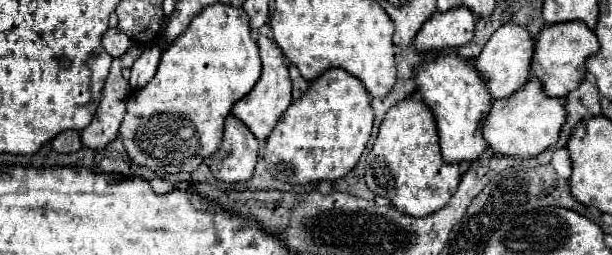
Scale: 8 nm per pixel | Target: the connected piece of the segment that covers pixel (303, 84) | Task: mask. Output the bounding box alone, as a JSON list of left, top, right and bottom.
[288,65,308,99]

